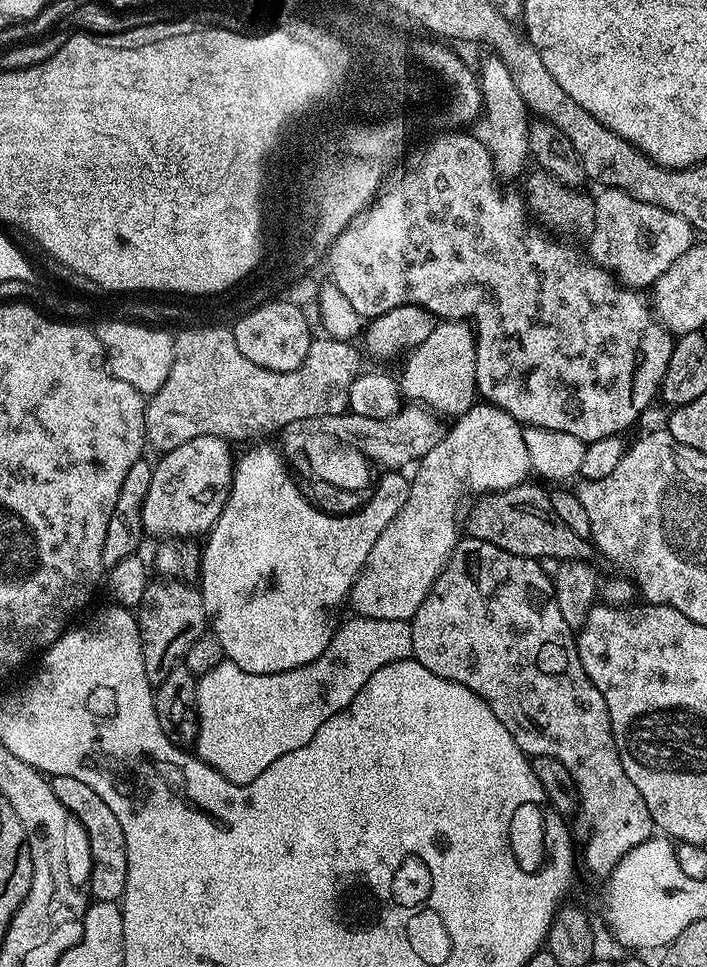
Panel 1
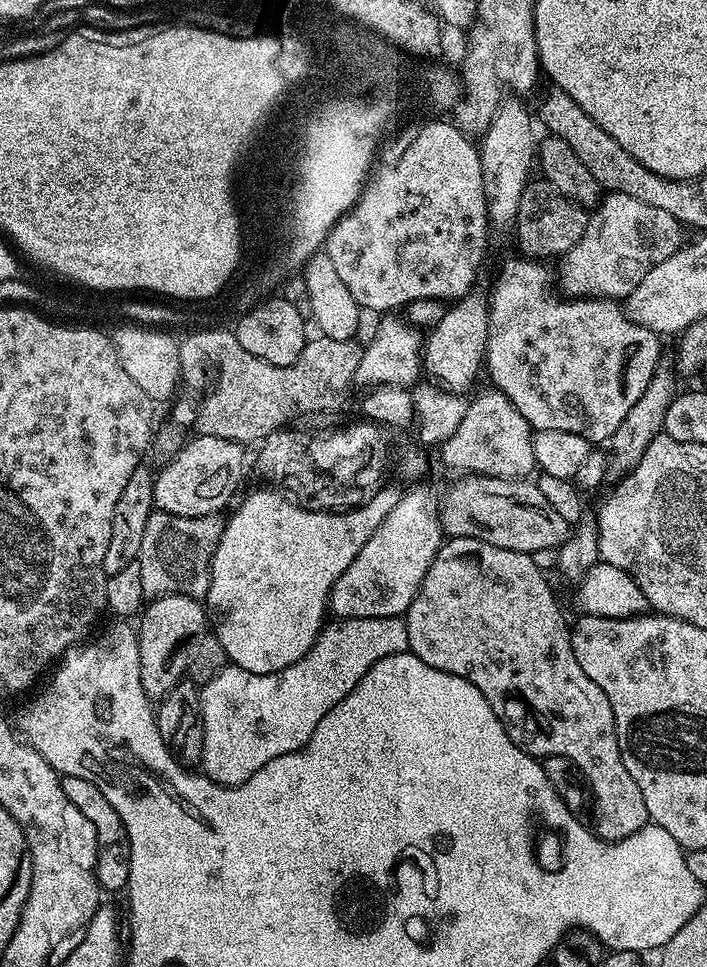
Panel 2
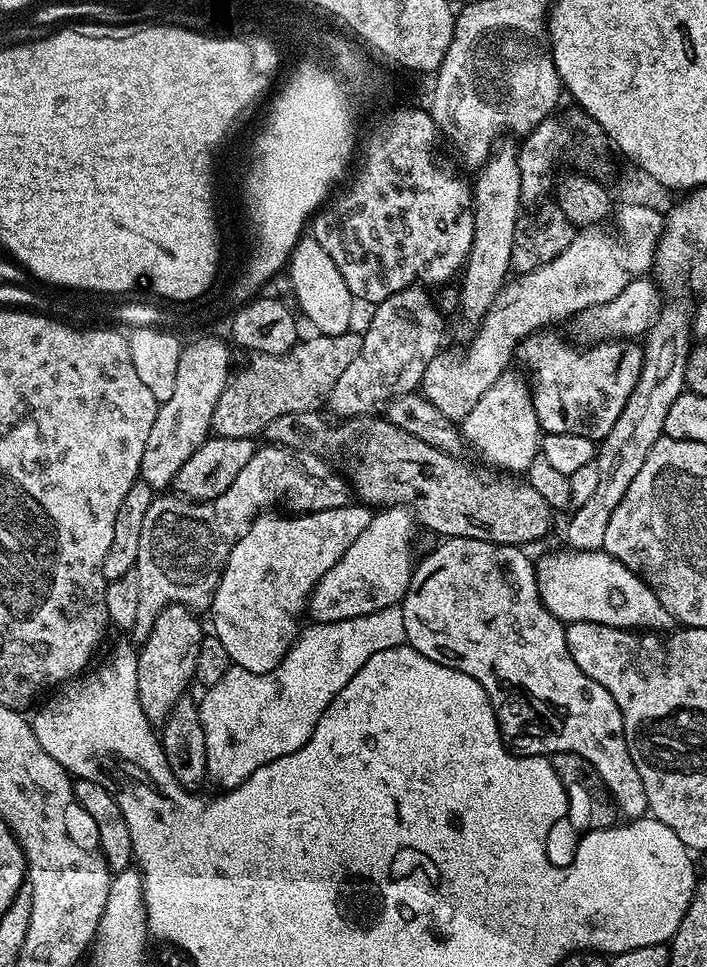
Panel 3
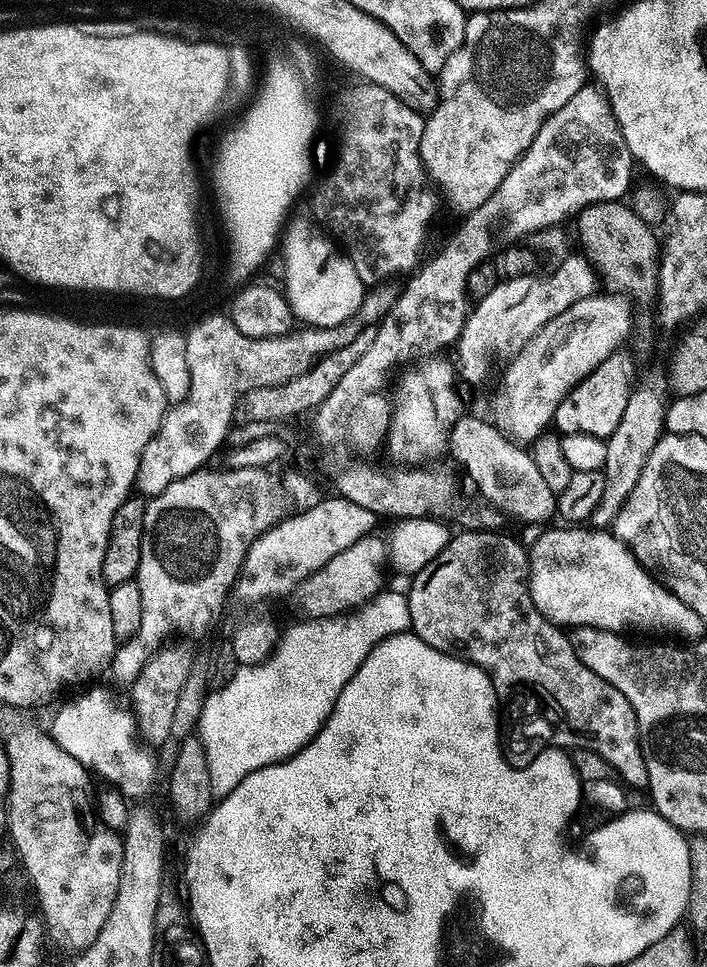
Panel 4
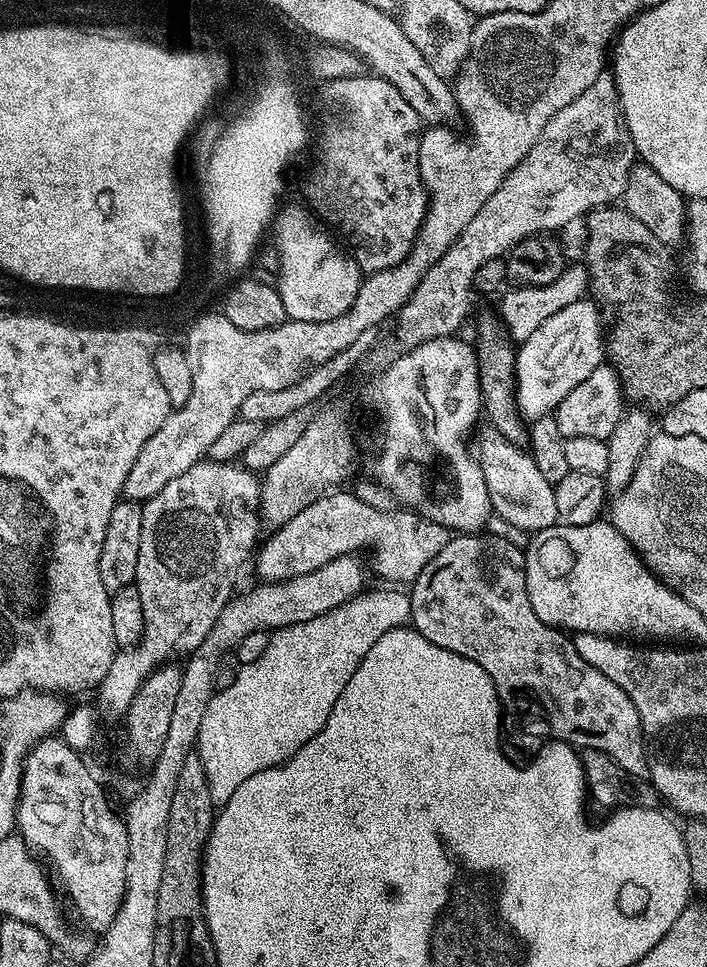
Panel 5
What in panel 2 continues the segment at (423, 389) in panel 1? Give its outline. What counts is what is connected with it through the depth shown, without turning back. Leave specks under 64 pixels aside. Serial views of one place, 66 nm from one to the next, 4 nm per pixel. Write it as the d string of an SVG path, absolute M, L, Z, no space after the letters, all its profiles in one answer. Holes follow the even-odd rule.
M473 290L466 296L461 296L447 309L442 322L430 329L423 345L423 371L432 375L437 385L443 386L447 391L457 394L467 393L467 388L476 380L476 374L481 373L482 365L486 360L488 350L488 296Z

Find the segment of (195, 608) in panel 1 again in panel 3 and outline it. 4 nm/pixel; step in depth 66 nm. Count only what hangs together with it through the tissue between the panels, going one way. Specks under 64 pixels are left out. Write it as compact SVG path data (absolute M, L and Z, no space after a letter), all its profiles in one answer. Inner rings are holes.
M171 604L162 609L148 637L139 645L138 702L142 702L142 714L154 726L163 725L164 719L174 706L189 691L196 674L196 659L200 643L204 641L205 629L200 629L200 620L195 611L181 604Z

